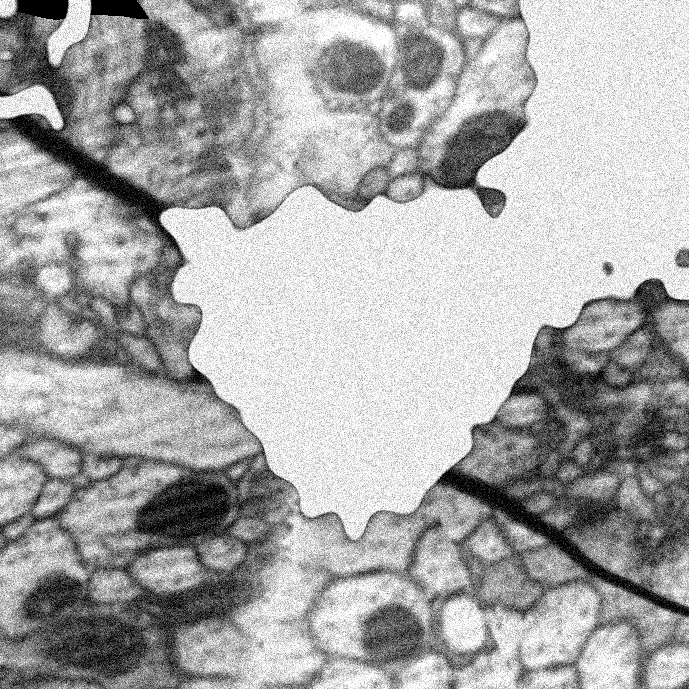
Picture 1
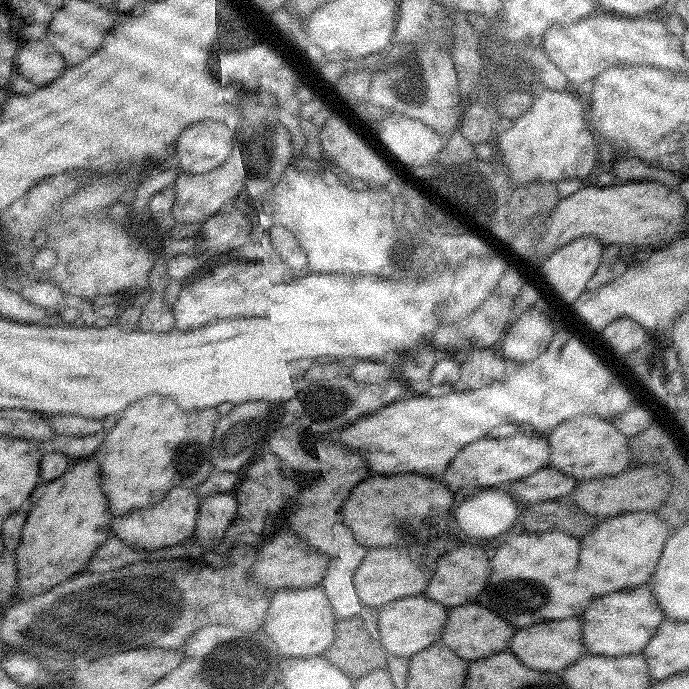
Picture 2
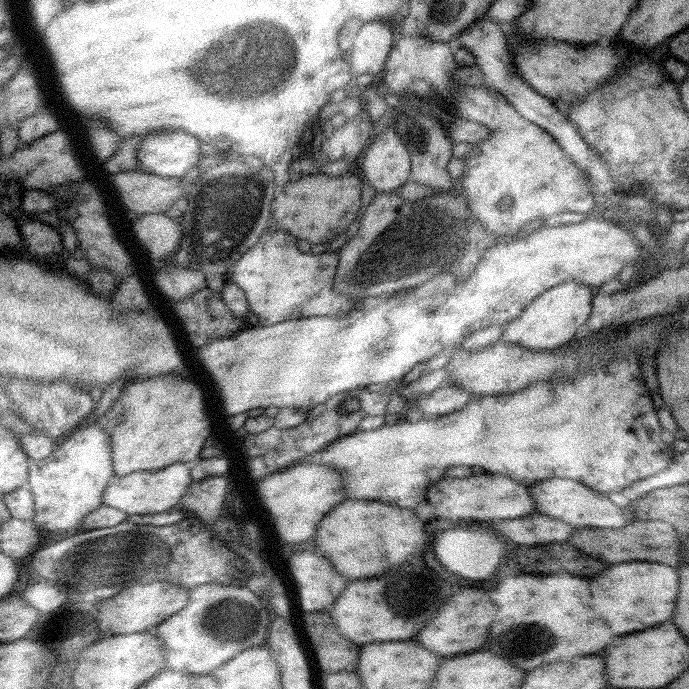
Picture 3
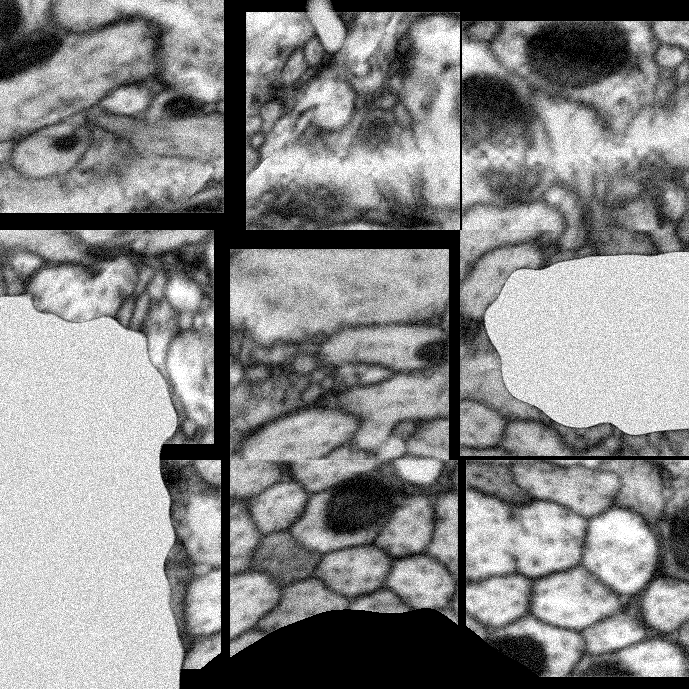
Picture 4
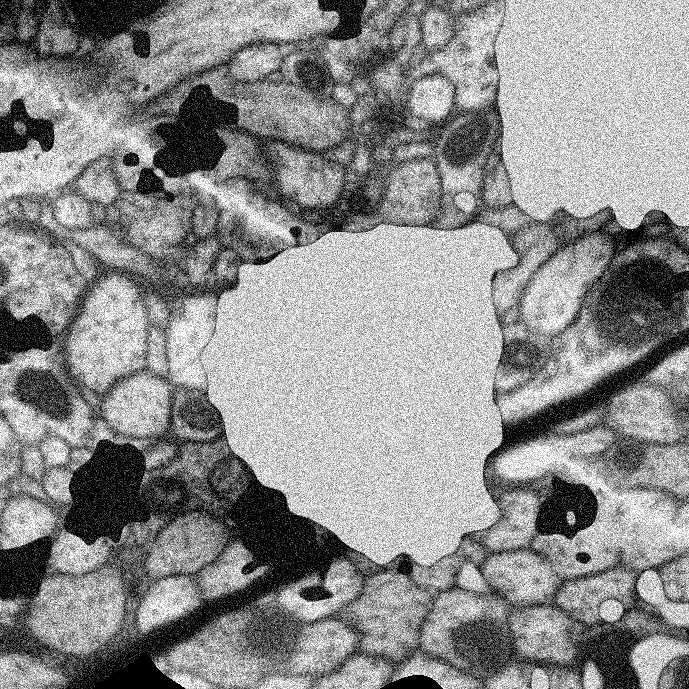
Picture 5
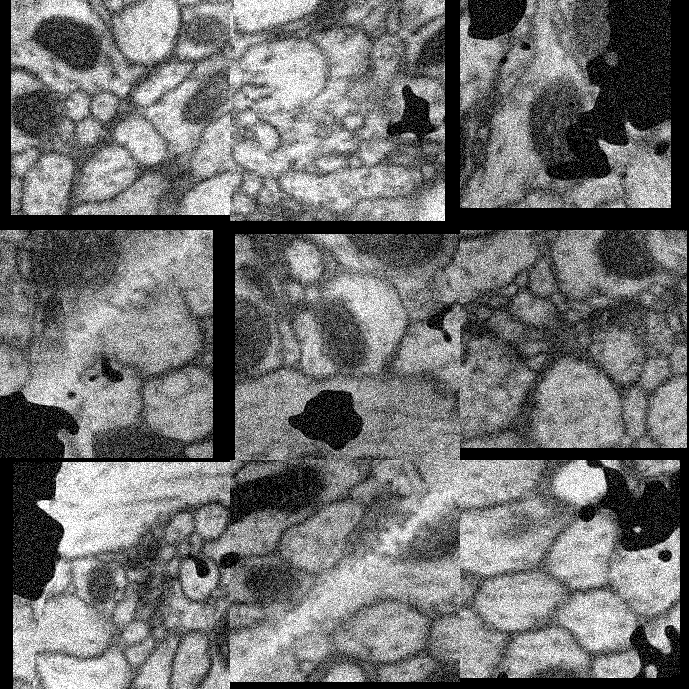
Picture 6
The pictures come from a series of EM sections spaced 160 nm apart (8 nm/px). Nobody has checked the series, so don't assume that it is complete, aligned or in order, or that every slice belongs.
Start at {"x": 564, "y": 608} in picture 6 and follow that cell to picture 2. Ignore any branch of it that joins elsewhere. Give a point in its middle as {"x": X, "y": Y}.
{"x": 475, "y": 631}

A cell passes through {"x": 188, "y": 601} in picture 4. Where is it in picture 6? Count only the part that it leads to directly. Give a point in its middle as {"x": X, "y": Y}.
{"x": 186, "y": 406}

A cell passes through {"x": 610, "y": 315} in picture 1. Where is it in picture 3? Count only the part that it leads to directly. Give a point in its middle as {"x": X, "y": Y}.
{"x": 553, "y": 319}

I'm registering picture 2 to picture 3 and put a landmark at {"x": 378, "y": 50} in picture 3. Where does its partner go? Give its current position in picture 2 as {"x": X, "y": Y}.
{"x": 368, "y": 23}

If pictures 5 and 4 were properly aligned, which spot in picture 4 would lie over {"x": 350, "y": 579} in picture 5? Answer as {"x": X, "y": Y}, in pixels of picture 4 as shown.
{"x": 285, "y": 583}

